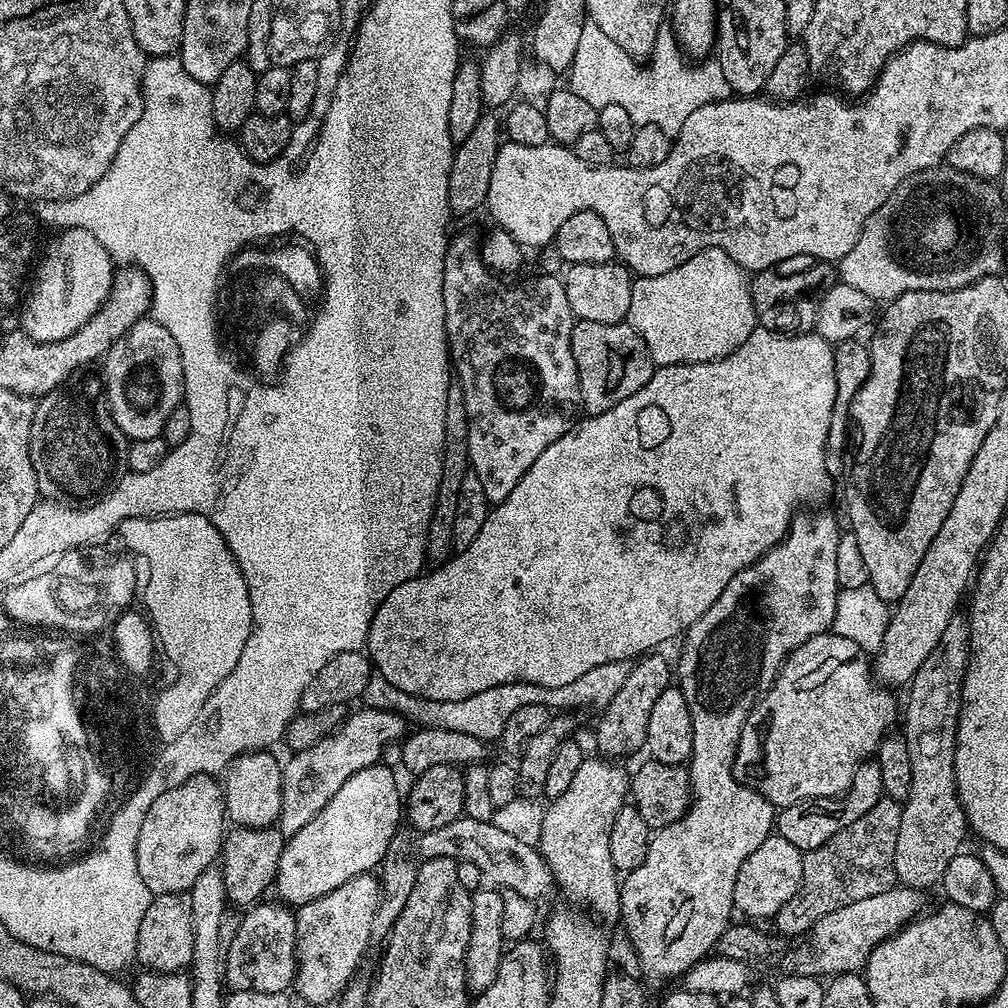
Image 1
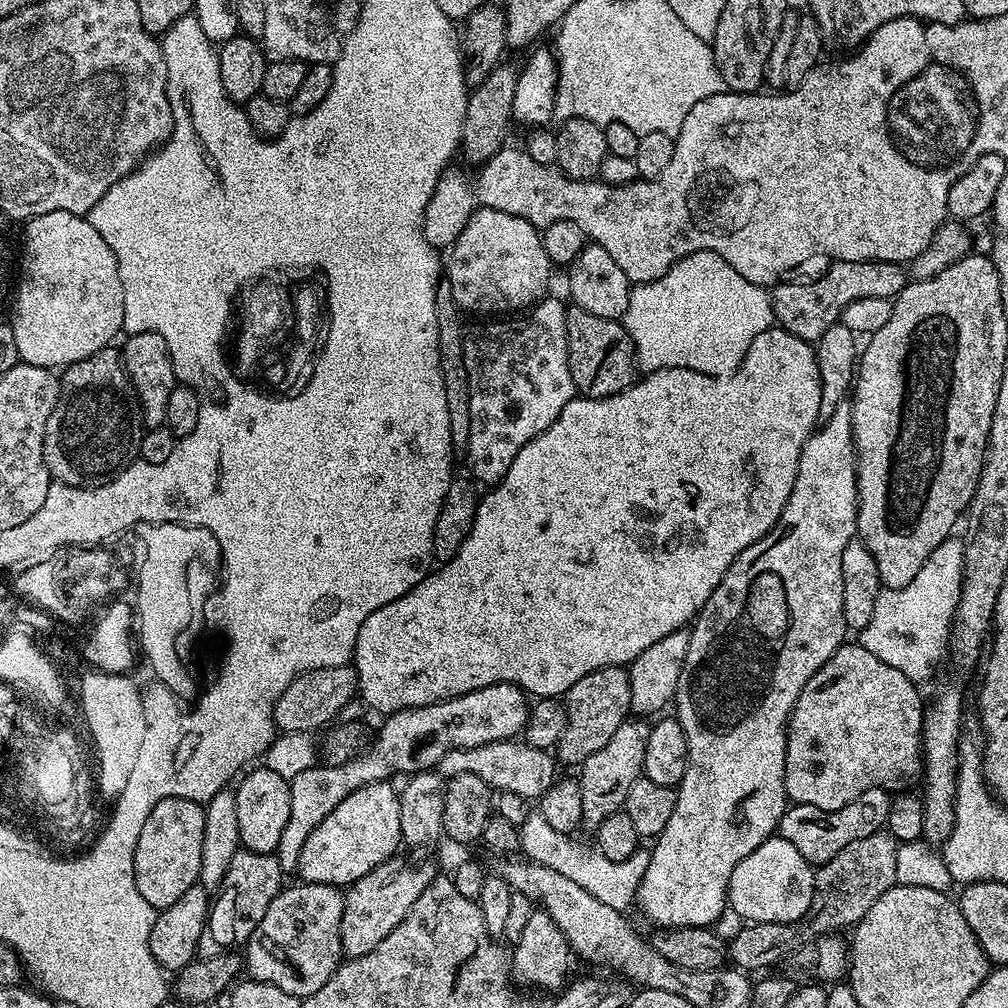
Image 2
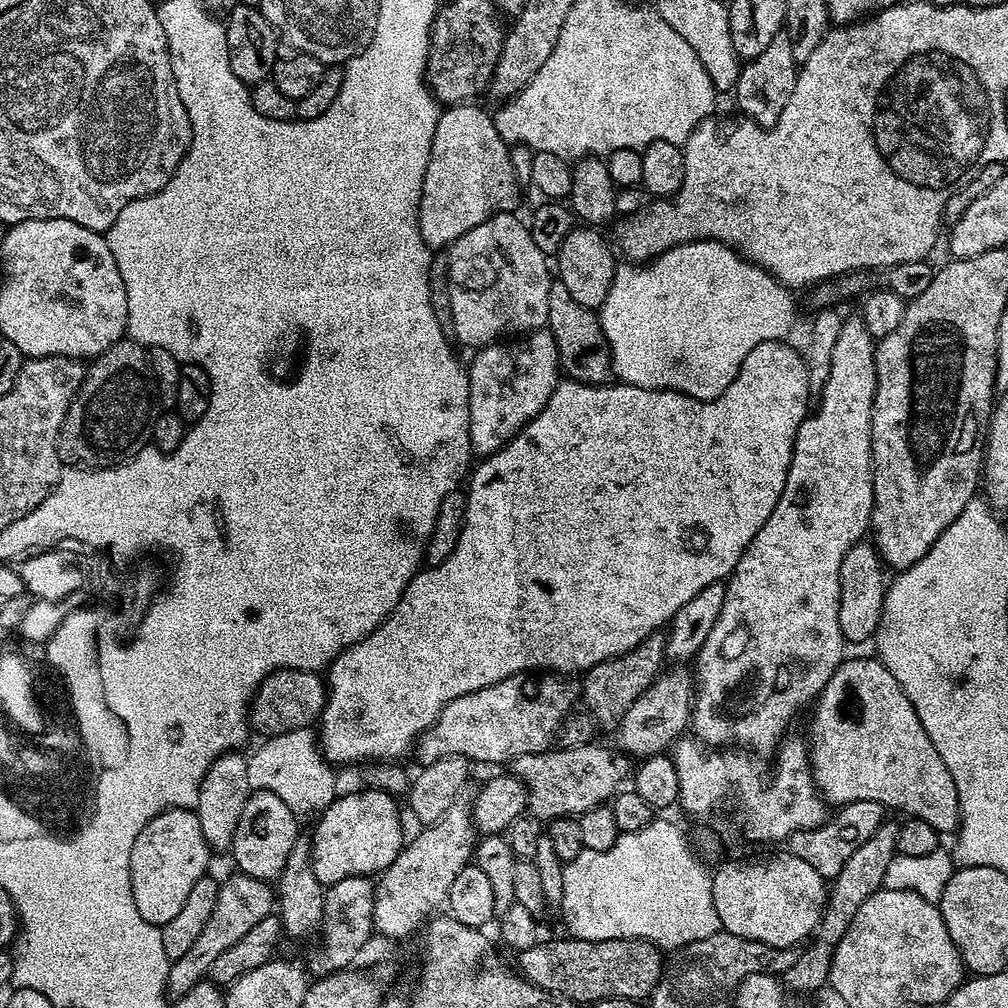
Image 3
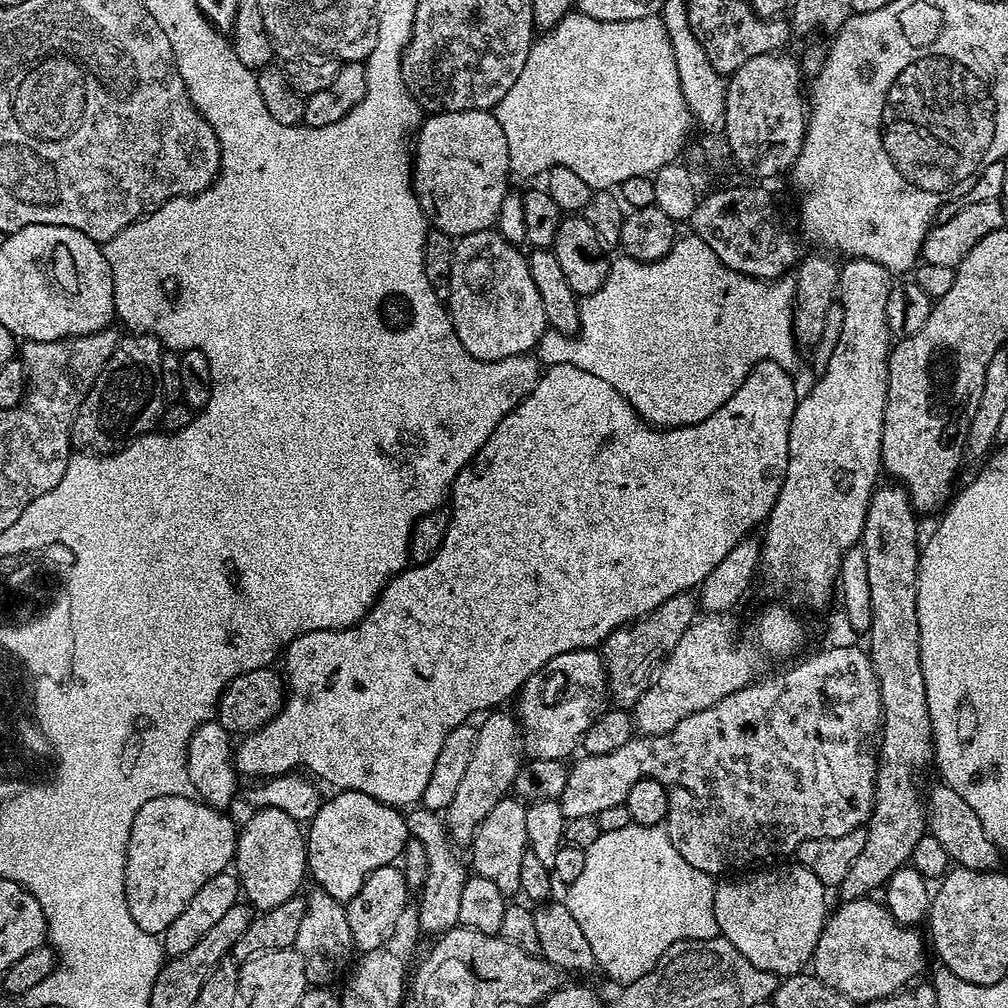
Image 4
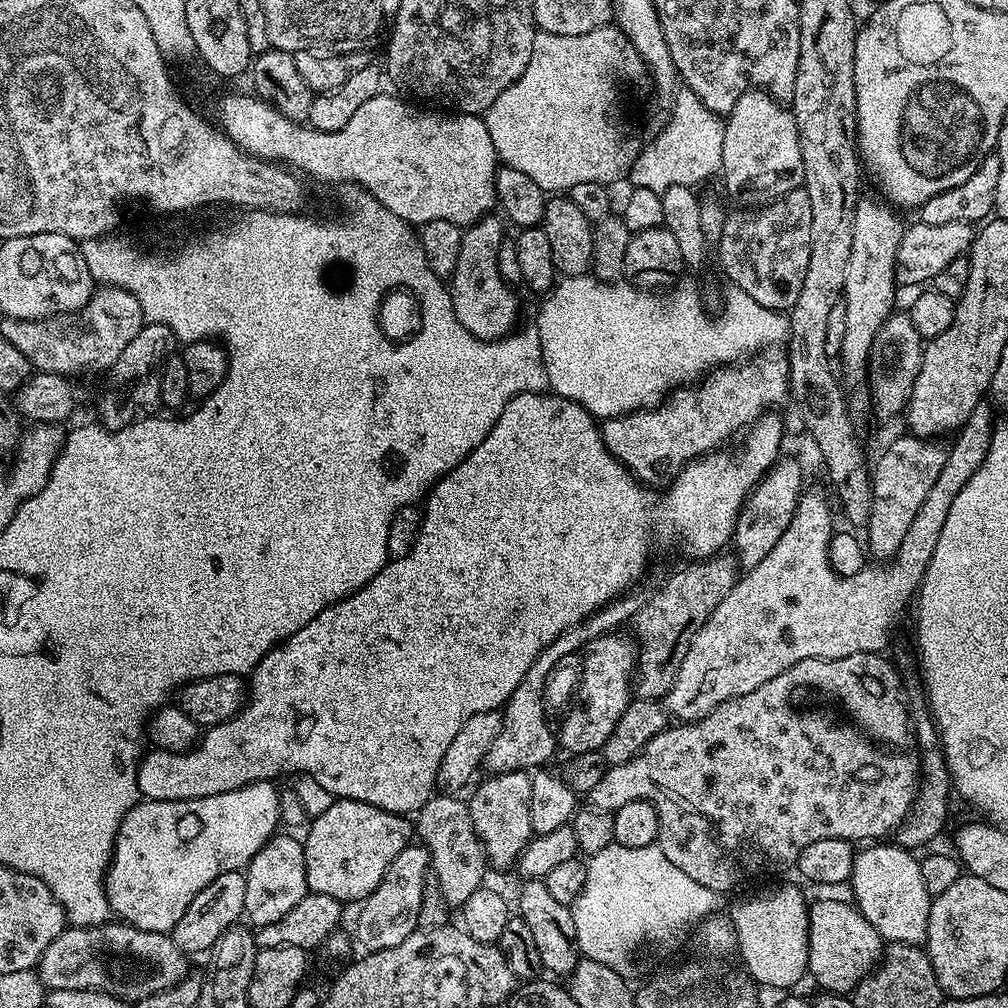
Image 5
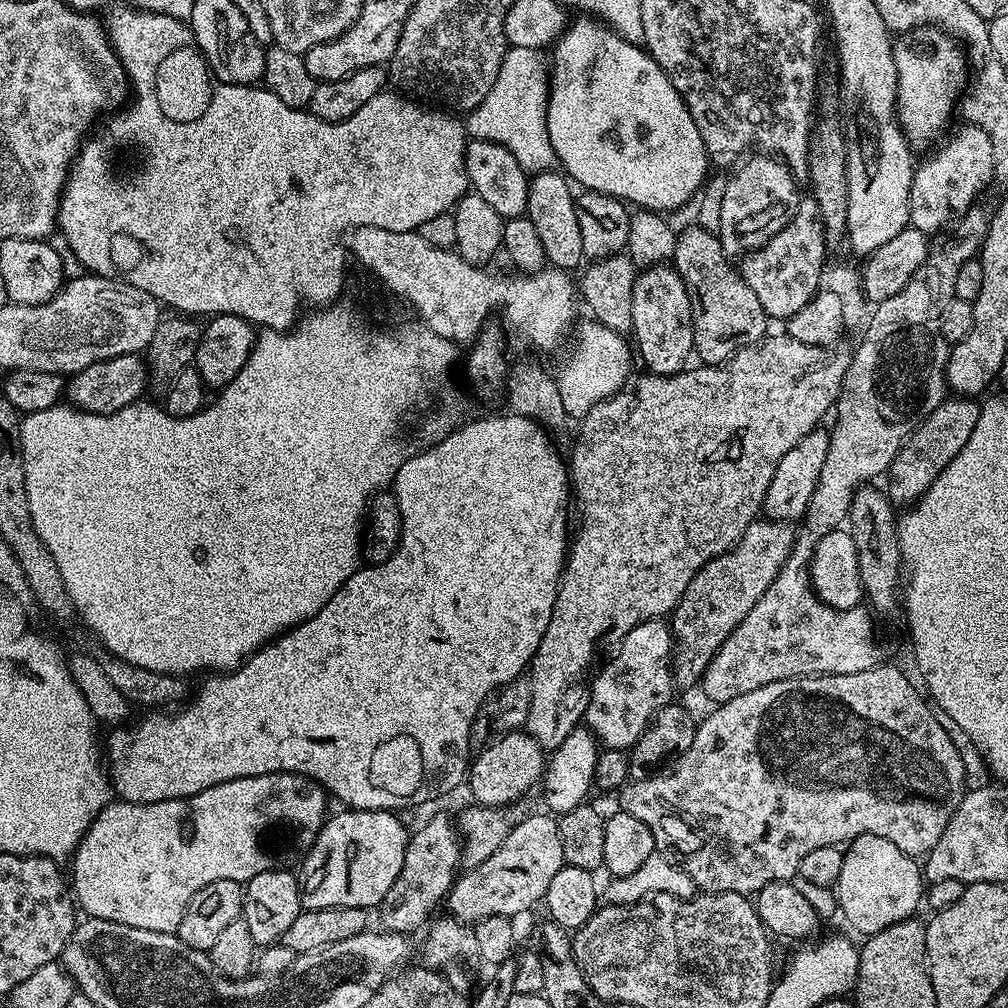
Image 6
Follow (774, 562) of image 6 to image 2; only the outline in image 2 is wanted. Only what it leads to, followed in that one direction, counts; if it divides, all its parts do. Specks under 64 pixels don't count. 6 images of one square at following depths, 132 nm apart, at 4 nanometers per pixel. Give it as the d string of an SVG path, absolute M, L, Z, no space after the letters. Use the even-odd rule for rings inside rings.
M609 666L602 670L594 670L594 674L586 674L586 678L578 678L574 686L563 697L562 703L568 709L566 730L562 730L562 738L557 742L554 756L561 765L579 766L590 758L617 732L618 726L629 719L632 712L630 702L630 678L624 666Z

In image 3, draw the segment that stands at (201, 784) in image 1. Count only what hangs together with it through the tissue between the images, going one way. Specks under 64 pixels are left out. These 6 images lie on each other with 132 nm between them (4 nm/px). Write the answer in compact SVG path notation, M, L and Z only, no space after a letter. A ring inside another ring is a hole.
M167 808L134 838L134 850L130 850L130 886L134 894L134 906L146 922L163 926L182 911L182 906L194 890L194 882L208 871L210 849L202 838L202 826L198 826L195 811L187 808Z

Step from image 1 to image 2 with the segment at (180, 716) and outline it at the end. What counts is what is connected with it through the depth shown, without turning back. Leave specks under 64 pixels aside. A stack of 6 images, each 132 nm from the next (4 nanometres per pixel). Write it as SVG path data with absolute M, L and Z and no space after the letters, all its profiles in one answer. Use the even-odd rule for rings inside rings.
M144 528L144 544L148 544L148 564L144 564L146 580L141 581L140 605L142 615L142 635L148 660L154 663L156 672L168 680L168 686L177 696L184 692L192 692L192 680L188 680L188 672L180 668L180 660L176 660L176 652L172 652L172 640L176 640L176 626L185 627L192 619L192 608L188 608L188 588L184 588L184 564L188 560L196 560L196 556L212 556L212 552L220 552L218 544L212 544L214 534L210 530L192 532L192 528ZM163 620L176 620L176 626L152 628L152 624L160 624Z

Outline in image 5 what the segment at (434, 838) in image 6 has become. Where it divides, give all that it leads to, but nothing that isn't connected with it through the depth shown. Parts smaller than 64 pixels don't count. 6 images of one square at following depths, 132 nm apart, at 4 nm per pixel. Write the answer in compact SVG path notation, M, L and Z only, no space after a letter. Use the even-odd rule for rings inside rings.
M409 843L408 847L390 862L382 882L375 888L368 899L363 901L360 917L356 920L355 939L369 953L375 954L390 946L398 946L410 933L415 932L419 922L419 911L422 907L424 880L430 871L428 849L419 843Z

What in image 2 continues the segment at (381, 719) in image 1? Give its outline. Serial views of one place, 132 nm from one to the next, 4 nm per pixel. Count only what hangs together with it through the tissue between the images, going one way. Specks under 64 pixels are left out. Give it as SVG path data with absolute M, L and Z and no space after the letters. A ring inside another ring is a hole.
M495 684L440 700L437 704L391 713L360 756L344 765L321 763L290 780L290 819L274 853L280 868L285 874L296 872L302 846L306 846L306 838L314 834L314 826L319 826L322 818L326 818L342 798L354 794L354 790L391 781L391 776L400 776L403 772L415 774L435 769L444 755L459 748L486 746L490 742L519 737L528 721L529 707L529 697L519 684Z

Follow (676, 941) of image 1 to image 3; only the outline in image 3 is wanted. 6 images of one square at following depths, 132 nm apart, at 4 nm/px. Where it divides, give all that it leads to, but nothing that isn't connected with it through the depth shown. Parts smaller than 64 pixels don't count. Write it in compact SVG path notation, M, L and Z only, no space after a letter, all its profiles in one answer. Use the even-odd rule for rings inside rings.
M845 315L841 326L841 333L834 344L830 357L830 374L826 384L822 387L818 403L804 417L802 426L798 426L798 434L794 438L794 450L790 470L786 474L786 486L782 490L782 498L778 498L778 506L766 518L762 530L754 534L750 546L742 554L738 566L726 581L722 612L718 614L718 622L714 622L714 630L702 642L700 653L694 661L694 695L692 697L692 718L690 732L695 739L710 748L723 750L735 748L737 750L751 750L753 753L771 753L780 747L781 740L789 731L788 723L796 716L799 708L807 709L819 696L820 691L830 682L834 670L845 659L846 641L842 630L838 626L838 598L840 597L840 571L842 558L846 558L846 550L850 546L861 543L865 539L872 522L872 407L876 393L876 346L877 341L870 334L863 315Z

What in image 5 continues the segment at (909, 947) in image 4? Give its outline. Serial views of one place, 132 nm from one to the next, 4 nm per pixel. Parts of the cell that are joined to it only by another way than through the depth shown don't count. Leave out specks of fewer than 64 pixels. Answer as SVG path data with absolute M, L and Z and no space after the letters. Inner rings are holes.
M812 900L809 910L808 910L808 970L807 975L809 977L813 976L816 979L816 984L820 987L820 990L824 992L835 992L837 994L851 994L856 991L856 988L862 981L867 978L868 975L872 972L872 969L876 967L877 964L880 963L881 955L886 947L886 941L883 937L880 936L878 930L874 928L863 917L859 909L853 906L851 903L843 904L840 900Z

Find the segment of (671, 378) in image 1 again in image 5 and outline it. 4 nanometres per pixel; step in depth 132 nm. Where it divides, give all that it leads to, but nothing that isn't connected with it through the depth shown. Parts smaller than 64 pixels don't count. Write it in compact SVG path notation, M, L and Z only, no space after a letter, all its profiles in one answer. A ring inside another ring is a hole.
M547 391L543 392L523 392L518 394L506 406L506 410L502 410L502 414L498 418L498 422L494 422L494 426L490 430L490 434L486 434L486 438L482 438L482 442L478 442L478 446L473 450L470 455L460 463L454 470L450 470L437 484L432 485L426 499L422 504L422 519L420 521L420 533L414 542L414 546L410 550L410 554L406 554L406 558L398 558L397 560L389 559L385 564L384 569L378 574L374 574L374 578L370 578L370 582L366 582L366 586L362 586L357 592L351 592L346 598L342 598L338 603L331 604L326 610L322 610L322 614L318 614L310 622L306 622L306 626L302 626L302 630L298 630L288 640L271 648L262 659L256 663L255 668L250 673L250 699L245 703L244 707L232 717L231 720L224 720L220 724L213 724L201 735L198 746L191 748L188 752L166 752L163 750L152 750L152 753L145 755L141 759L137 770L136 777L138 778L138 790L141 797L145 800L193 800L194 798L206 798L214 794L226 794L230 790L238 790L247 784L253 784L259 780L270 780L273 782L279 781L279 776L288 776L291 772L308 772L308 776L321 788L324 792L329 792L329 797L339 798L341 800L361 800L370 806L378 806L387 812L395 812L397 814L412 814L422 807L428 800L429 796L433 795L436 788L436 775L438 774L438 766L442 762L442 758L446 755L446 750L450 747L450 742L454 742L454 737L458 735L458 730L462 730L462 726L466 722L466 718L470 718L474 714L482 714L486 710L500 710L508 703L510 694L514 694L514 690L518 690L518 682L522 682L522 678L526 674L526 670L530 670L532 663L538 658L538 654L542 650L546 650L546 646L550 646L564 633L568 628L574 627L576 624L582 623L587 616L593 616L599 608L606 607L607 604L612 603L614 600L620 599L621 596L631 593L632 588L644 576L644 571L648 568L648 559L652 556L652 551L655 548L677 548L680 552L685 552L688 558L695 558L696 560L707 560L710 556L723 553L729 547L732 535L736 529L738 522L738 514L742 510L742 506L748 501L748 496L752 489L760 483L760 479L767 474L777 460L781 459L782 452L780 452L780 443L784 440L784 424L778 417L774 416L775 413L768 412L760 417L755 424L747 429L743 437L744 445L741 446L737 452L724 452L728 450L717 450L709 452L708 455L700 457L698 460L691 460L687 466L679 472L676 479L667 485L664 497L659 500L655 496L653 489L649 485L636 479L633 473L629 472L615 456L609 452L606 442L604 441L601 429L598 427L597 417L593 416L579 400L571 399L567 396L557 396L549 394Z

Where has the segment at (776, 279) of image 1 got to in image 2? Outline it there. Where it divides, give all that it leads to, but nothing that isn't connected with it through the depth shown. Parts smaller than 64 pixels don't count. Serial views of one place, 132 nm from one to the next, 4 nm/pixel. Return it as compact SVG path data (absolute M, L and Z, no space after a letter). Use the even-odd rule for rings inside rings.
M838 260L829 265L824 276L818 277L817 280L804 280L801 284L781 282L771 289L772 315L779 327L803 340L817 342L828 327L839 321L840 315L850 302L858 298L892 300L910 283L909 273L904 273L900 264L891 264L885 260Z

